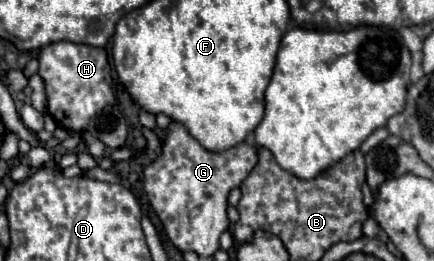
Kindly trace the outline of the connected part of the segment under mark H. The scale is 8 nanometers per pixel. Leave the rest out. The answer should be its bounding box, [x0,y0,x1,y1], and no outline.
[38,42,114,130]

